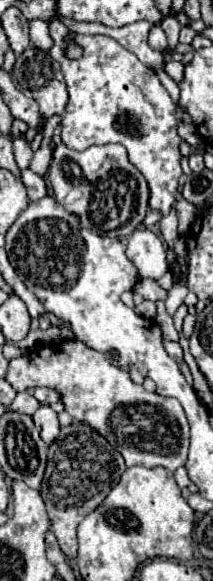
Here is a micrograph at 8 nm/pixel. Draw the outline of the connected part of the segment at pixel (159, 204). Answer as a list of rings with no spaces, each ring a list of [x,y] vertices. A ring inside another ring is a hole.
[[[53,16],[49,20],[49,36],[53,40],[49,54],[53,60],[57,60],[61,64],[61,72],[65,76],[65,84],[69,90],[69,102],[65,108],[65,116],[61,120],[63,144],[73,150],[85,150],[93,144],[109,144],[109,142],[123,144],[129,152],[131,164],[145,176],[145,180],[149,184],[149,190],[151,190],[149,206],[161,214],[167,214],[171,204],[175,202],[177,180],[183,174],[181,166],[179,166],[181,138],[177,134],[177,110],[175,110],[175,104],[171,102],[171,96],[167,94],[165,86],[159,82],[157,74],[151,68],[147,68],[143,62],[139,62],[139,58],[135,54],[125,50],[117,40],[113,40],[109,36],[83,36],[81,40],[77,40],[77,44],[81,44],[85,50],[83,58],[67,60],[67,56],[63,54],[63,50],[65,50],[63,38],[67,36],[67,32],[69,30],[61,22],[59,16]]]

